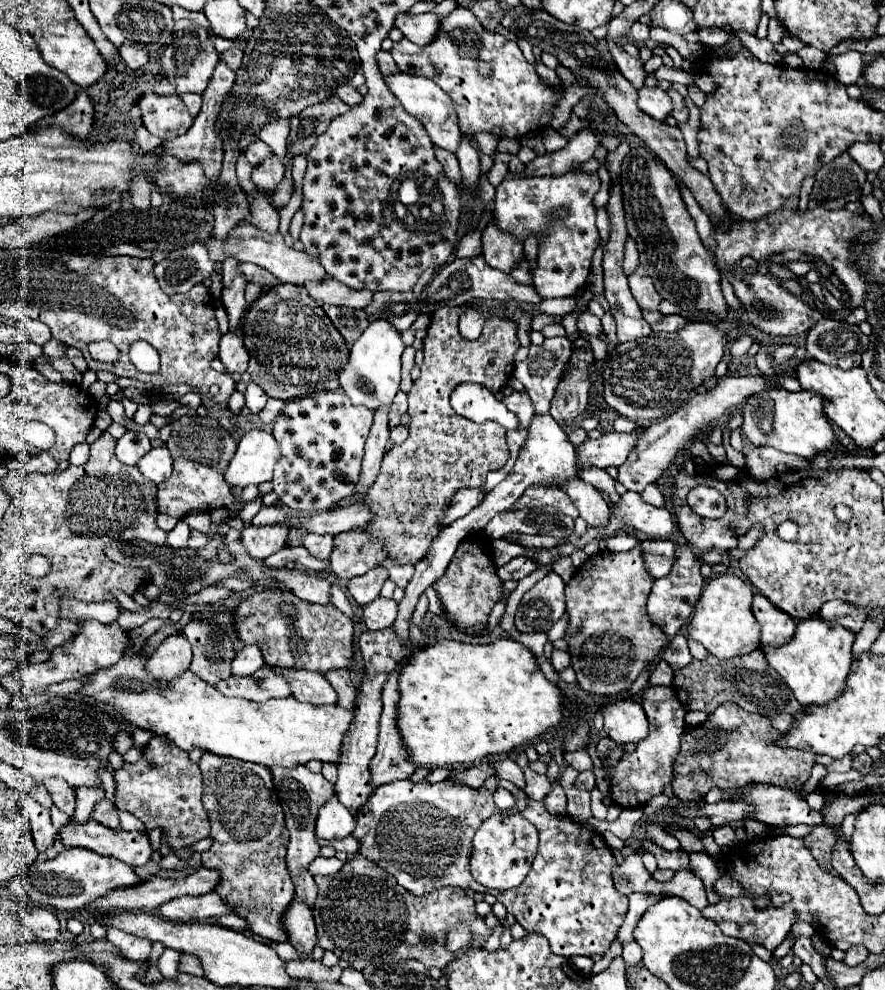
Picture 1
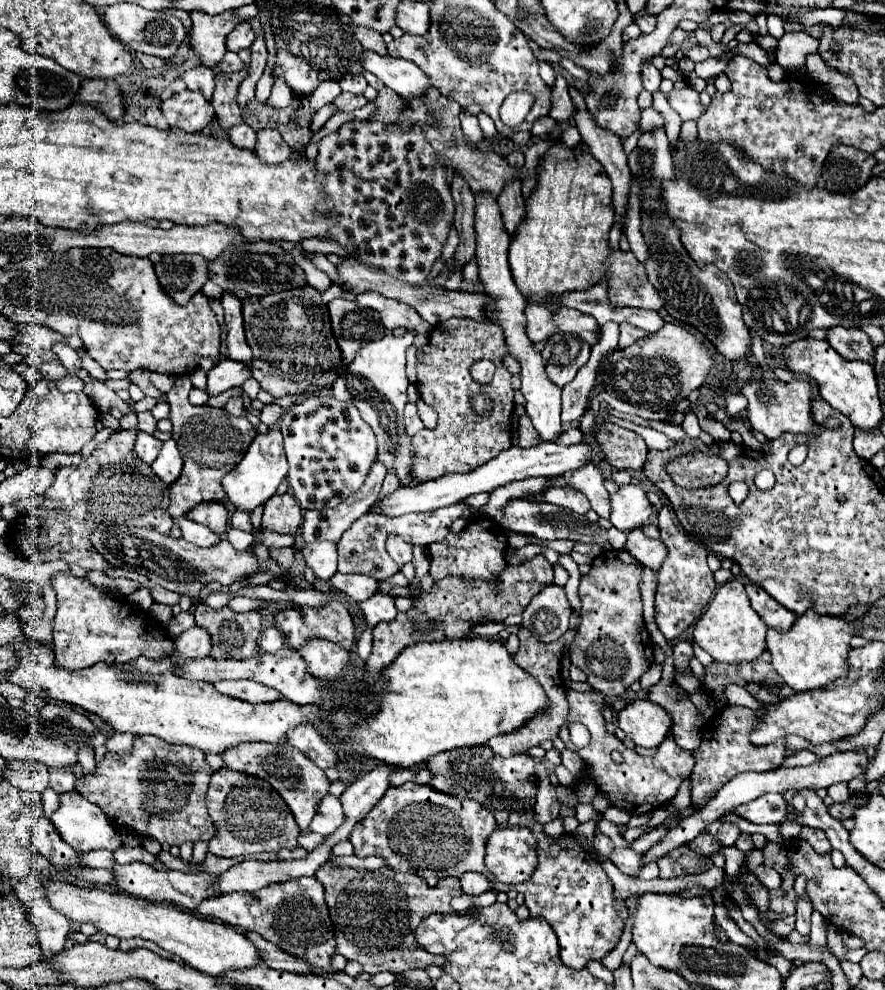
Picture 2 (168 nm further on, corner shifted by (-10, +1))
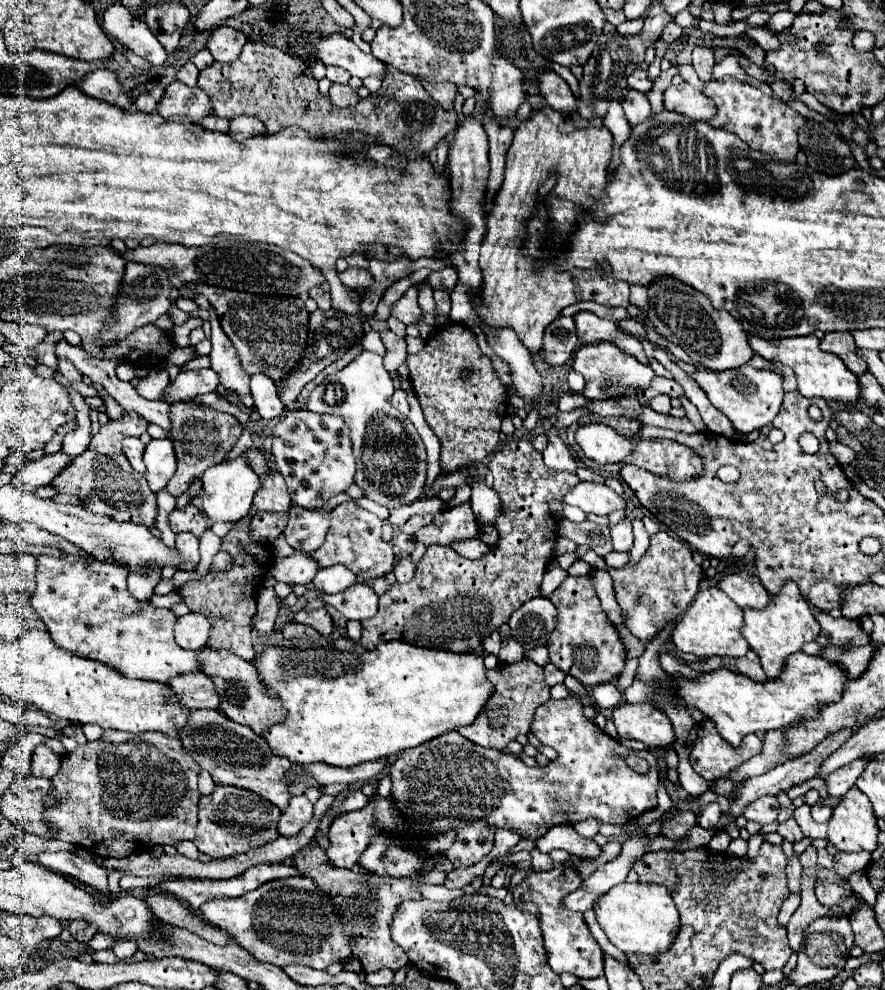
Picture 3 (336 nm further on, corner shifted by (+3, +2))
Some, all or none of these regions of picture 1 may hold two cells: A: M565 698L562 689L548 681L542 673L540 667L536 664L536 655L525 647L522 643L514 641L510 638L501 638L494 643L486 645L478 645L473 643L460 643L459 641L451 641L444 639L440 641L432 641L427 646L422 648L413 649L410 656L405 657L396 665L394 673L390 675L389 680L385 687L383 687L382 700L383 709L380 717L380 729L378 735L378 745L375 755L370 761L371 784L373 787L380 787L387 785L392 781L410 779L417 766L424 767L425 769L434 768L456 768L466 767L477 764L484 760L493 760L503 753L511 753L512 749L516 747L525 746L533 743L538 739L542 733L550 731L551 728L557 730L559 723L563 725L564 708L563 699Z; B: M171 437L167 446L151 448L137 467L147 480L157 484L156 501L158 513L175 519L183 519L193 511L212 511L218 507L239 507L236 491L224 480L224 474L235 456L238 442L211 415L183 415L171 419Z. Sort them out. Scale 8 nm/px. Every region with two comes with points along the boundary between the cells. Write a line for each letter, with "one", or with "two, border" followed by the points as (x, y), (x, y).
A: two, border (405, 660), (396, 676), (395, 727), (406, 750), (405, 756), (416, 766)
B: two, border (166, 446), (171, 458), (172, 471), (166, 479), (157, 484)

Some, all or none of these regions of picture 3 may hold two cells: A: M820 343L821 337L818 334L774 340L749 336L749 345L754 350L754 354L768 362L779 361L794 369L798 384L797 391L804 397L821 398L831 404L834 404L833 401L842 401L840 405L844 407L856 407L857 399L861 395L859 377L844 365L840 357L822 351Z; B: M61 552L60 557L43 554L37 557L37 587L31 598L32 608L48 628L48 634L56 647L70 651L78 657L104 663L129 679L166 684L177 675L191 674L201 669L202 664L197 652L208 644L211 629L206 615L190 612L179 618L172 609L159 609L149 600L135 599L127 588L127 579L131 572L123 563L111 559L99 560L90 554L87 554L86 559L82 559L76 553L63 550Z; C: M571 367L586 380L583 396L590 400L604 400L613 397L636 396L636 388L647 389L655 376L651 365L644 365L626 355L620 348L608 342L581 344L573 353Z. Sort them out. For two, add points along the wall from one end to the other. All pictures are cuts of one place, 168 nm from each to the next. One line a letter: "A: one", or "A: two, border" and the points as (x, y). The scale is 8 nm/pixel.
A: one
B: two, border (179, 618), (174, 625), (174, 639), (183, 648), (196, 652)
C: one

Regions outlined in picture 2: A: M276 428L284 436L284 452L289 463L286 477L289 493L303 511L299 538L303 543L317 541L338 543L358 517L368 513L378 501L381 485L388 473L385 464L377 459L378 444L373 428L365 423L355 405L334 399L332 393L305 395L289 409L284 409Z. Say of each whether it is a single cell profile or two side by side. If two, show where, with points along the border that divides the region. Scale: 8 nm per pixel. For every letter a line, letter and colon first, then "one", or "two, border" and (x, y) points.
A: two, border (376, 459), (370, 465), (364, 482), (355, 492), (334, 505), (303, 511)

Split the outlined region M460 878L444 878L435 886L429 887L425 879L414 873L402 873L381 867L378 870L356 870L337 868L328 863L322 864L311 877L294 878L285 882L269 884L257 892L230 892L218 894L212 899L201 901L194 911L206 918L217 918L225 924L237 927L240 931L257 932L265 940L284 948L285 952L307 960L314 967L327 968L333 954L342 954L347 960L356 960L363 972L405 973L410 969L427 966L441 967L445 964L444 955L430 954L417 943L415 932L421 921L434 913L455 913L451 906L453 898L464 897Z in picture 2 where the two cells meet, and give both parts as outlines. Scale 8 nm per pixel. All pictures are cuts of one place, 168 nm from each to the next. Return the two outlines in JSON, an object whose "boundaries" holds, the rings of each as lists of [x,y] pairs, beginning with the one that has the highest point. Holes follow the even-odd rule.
{"boundaries":[[[[328,863],[322,864],[315,871],[315,878],[323,884],[324,899],[327,903],[329,917],[336,941],[336,954],[342,954],[347,960],[356,960],[363,972],[377,974],[379,972],[405,973],[410,969],[427,966],[441,967],[445,964],[444,955],[430,954],[417,943],[415,932],[421,921],[434,913],[455,913],[451,906],[453,898],[464,897],[460,878],[444,878],[435,886],[429,887],[425,879],[414,873],[402,873],[381,867],[378,870],[356,870],[354,868],[337,868]]],[[[301,877],[285,882],[269,884],[262,890],[257,892],[230,892],[226,894],[218,894],[212,899],[201,901],[194,908],[194,911],[206,918],[217,918],[225,924],[237,927],[240,931],[257,932],[265,940],[269,940],[272,944],[277,944],[278,948],[284,948],[285,952],[299,956],[299,958],[307,960],[314,967],[327,968],[331,965],[331,957],[336,953],[336,941],[332,928],[331,918],[327,903],[324,899],[324,887],[317,878]]]]}

